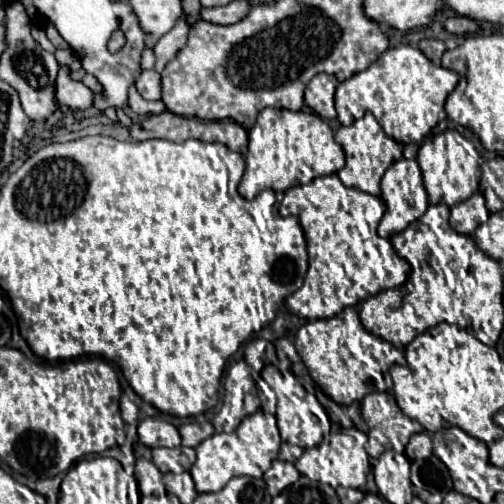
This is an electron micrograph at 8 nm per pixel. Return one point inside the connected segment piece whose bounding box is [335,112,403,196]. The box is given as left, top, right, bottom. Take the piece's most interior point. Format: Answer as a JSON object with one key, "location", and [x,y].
{"location":[369,151]}

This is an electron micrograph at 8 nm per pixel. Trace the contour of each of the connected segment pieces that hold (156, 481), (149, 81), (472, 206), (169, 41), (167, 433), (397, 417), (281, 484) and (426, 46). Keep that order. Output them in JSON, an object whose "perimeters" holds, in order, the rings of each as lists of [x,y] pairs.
{"perimeters":[[[[145,458],[137,460],[135,478],[137,478],[141,494],[145,494],[145,496],[149,496],[149,494],[163,496],[165,494],[165,486],[163,486],[163,480],[161,480],[163,476],[151,460],[145,460]]],[[[143,70],[137,78],[137,90],[145,100],[161,98],[161,76],[155,70]]],[[[475,192],[471,198],[455,204],[451,208],[451,226],[461,234],[473,234],[479,224],[489,218],[489,210],[485,208],[485,198],[481,192]]],[[[183,10],[183,12],[181,12],[181,18],[179,18],[179,22],[173,26],[173,30],[167,32],[167,34],[155,44],[155,48],[153,48],[155,58],[157,58],[157,64],[155,64],[155,70],[157,70],[157,72],[161,72],[161,70],[165,68],[165,64],[175,56],[175,52],[183,48],[183,44],[185,44],[185,40],[187,40],[187,28],[189,28],[189,16],[187,16],[187,12]]],[[[157,416],[143,418],[139,422],[137,432],[139,432],[139,440],[149,448],[155,448],[155,446],[177,448],[177,446],[181,446],[181,436],[179,436],[177,428]]],[[[373,392],[365,396],[361,402],[361,413],[368,426],[365,449],[374,458],[387,450],[387,446],[388,449],[403,453],[411,434],[423,432],[419,422],[401,414],[391,392]]],[[[275,460],[271,464],[271,468],[263,474],[263,480],[267,484],[267,490],[272,497],[281,493],[287,486],[291,486],[301,474],[297,472],[297,468],[291,462],[283,462],[283,460]]],[[[421,40],[421,42],[419,42],[419,50],[423,50],[423,54],[425,54],[431,62],[439,64],[439,62],[441,62],[441,56],[443,56],[443,52],[445,52],[445,42],[441,42],[441,40]]]]}

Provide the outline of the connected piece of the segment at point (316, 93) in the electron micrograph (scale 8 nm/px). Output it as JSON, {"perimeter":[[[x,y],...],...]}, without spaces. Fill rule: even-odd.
{"perimeter":[[[317,74],[311,78],[305,90],[305,104],[319,114],[321,118],[335,118],[335,106],[333,106],[333,94],[339,80],[331,74]]]}

